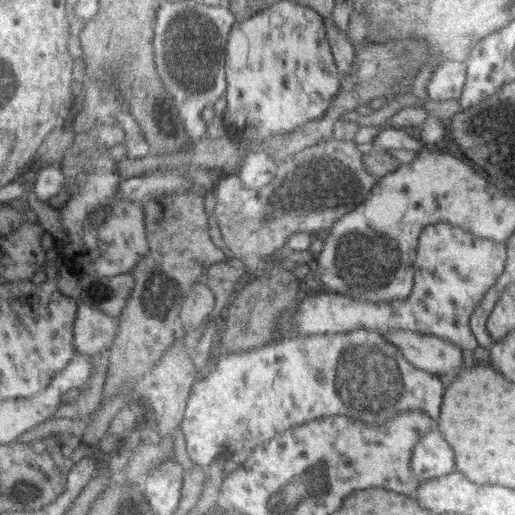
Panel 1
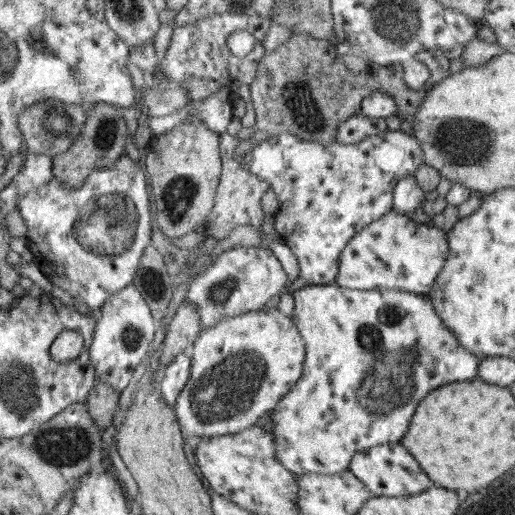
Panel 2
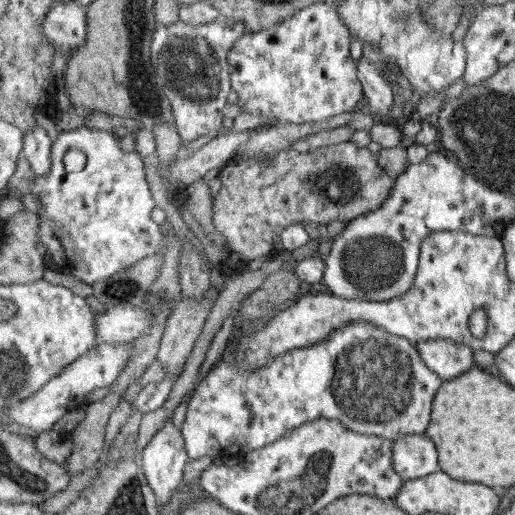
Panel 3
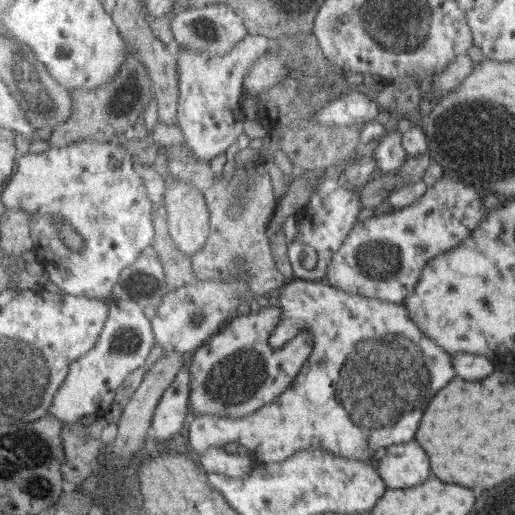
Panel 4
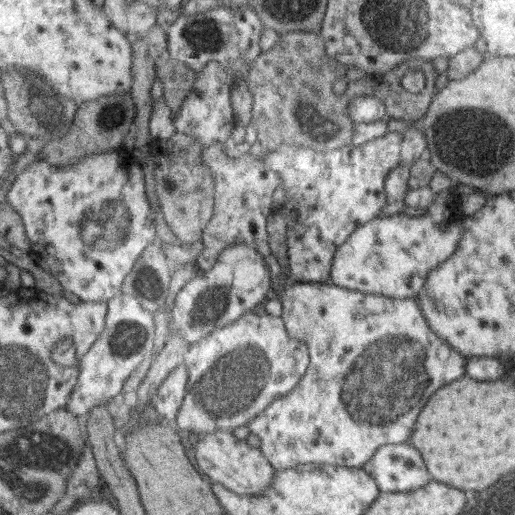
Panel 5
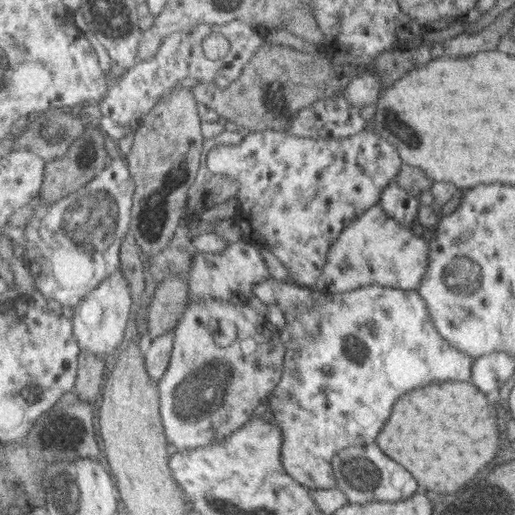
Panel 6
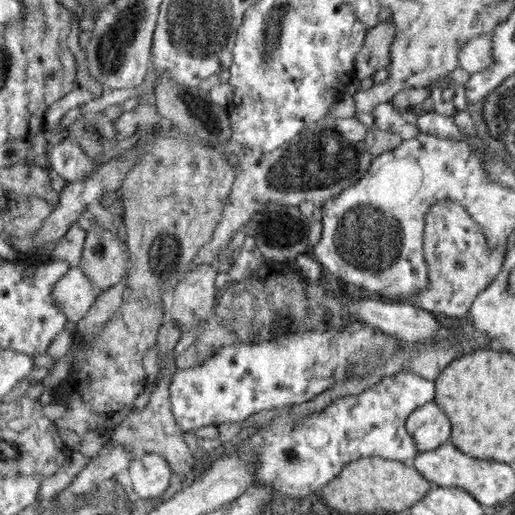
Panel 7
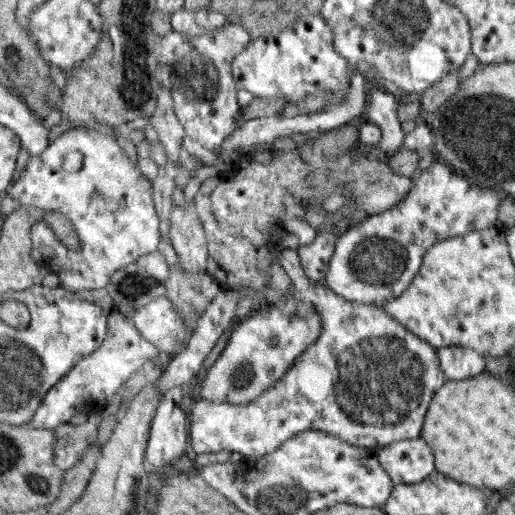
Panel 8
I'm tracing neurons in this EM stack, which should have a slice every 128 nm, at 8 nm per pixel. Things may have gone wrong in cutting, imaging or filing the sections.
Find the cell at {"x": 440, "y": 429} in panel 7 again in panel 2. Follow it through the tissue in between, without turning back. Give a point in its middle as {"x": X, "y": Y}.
{"x": 390, "y": 471}

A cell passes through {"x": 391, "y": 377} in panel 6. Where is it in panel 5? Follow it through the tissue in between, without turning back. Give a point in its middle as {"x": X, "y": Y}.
{"x": 311, "y": 425}

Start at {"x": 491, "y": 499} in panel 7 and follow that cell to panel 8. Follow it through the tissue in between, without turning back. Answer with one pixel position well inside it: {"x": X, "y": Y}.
{"x": 461, "y": 506}

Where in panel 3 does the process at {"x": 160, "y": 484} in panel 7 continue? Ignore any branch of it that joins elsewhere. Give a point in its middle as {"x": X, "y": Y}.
{"x": 165, "y": 459}

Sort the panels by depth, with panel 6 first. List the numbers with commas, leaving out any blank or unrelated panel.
6, 2, 5, 4, 8, 3, 1, 7

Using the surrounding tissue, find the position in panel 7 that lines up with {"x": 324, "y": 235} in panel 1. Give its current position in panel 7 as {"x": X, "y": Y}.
{"x": 332, "y": 211}

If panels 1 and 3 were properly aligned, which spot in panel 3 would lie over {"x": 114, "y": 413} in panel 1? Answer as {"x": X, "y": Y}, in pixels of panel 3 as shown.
{"x": 111, "y": 411}

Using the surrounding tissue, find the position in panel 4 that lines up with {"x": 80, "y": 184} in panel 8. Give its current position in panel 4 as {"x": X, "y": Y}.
{"x": 80, "y": 184}

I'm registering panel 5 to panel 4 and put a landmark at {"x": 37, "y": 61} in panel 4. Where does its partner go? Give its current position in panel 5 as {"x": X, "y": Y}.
{"x": 37, "y": 61}

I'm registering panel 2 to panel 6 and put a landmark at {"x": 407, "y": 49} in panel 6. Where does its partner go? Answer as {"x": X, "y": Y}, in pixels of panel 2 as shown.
{"x": 437, "y": 51}

